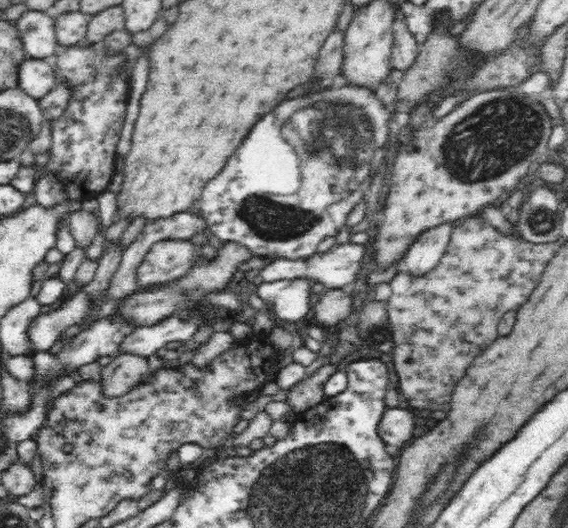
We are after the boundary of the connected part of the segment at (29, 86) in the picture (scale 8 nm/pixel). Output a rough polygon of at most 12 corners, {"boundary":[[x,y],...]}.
{"boundary":[[46,60],[20,63],[18,86],[42,98],[58,84]]}

